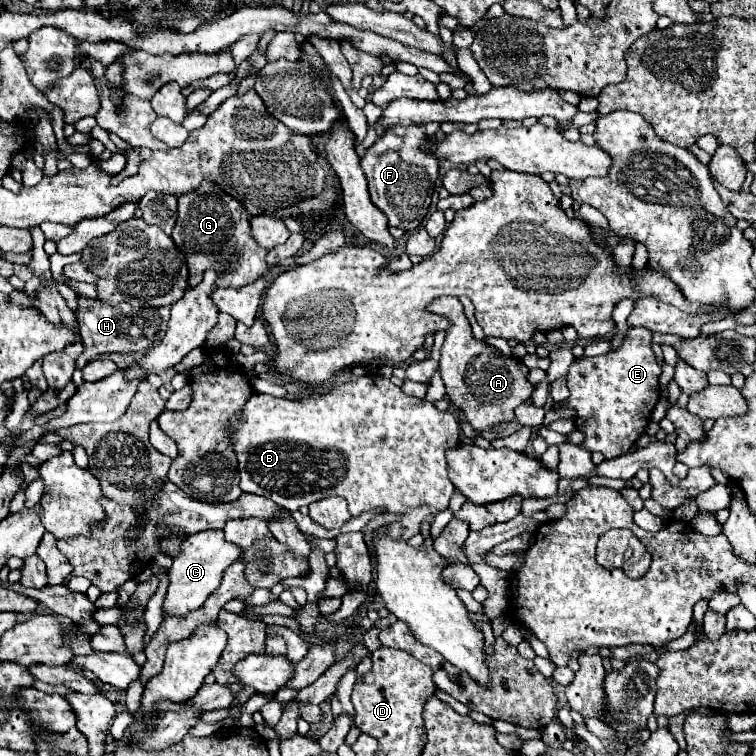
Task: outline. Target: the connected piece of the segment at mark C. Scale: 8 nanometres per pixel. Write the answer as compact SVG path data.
M206 530L200 534L192 534L182 542L180 554L174 558L174 564L170 568L170 586L166 590L166 598L162 604L164 614L186 618L188 612L198 610L204 606L206 598L220 586L222 572L238 560L240 546L230 544L224 540L222 530Z

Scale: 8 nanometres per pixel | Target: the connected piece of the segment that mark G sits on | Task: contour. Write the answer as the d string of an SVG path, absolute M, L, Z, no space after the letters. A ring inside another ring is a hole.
M204 182L200 190L178 198L178 220L172 232L172 240L186 256L190 286L196 286L206 270L220 272L220 278L216 280L218 288L240 288L252 284L268 270L268 250L252 238L250 216L244 206L208 182Z

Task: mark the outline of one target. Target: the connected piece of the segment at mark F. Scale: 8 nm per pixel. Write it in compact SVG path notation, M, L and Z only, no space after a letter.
M392 126L360 162L372 204L388 216L390 226L402 228L404 232L412 232L422 224L438 180L438 162L436 158L428 158L428 154L420 154L420 142L428 142L424 126Z

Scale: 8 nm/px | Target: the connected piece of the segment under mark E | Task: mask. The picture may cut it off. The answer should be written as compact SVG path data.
M630 328L616 352L578 358L570 364L570 398L564 406L576 412L576 428L586 434L582 446L590 452L602 452L608 460L624 456L650 424L654 406L660 400L660 374L662 368L652 352L652 332L644 328Z

